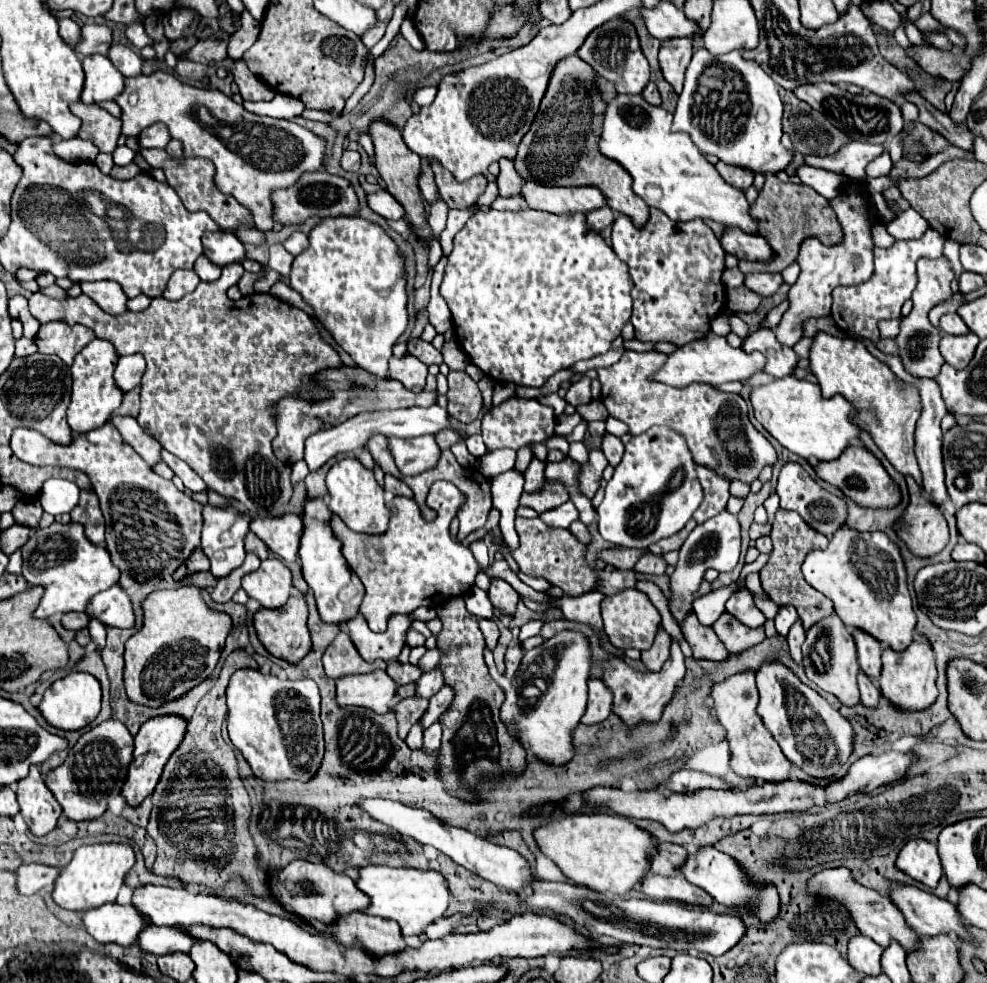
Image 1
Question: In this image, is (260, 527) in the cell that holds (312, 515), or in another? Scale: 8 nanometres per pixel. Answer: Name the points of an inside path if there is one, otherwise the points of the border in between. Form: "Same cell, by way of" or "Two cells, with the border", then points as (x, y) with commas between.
Two cells, with the border (298, 561), (299, 538), (301, 538), (301, 534), (303, 531), (303, 521), (301, 514)

